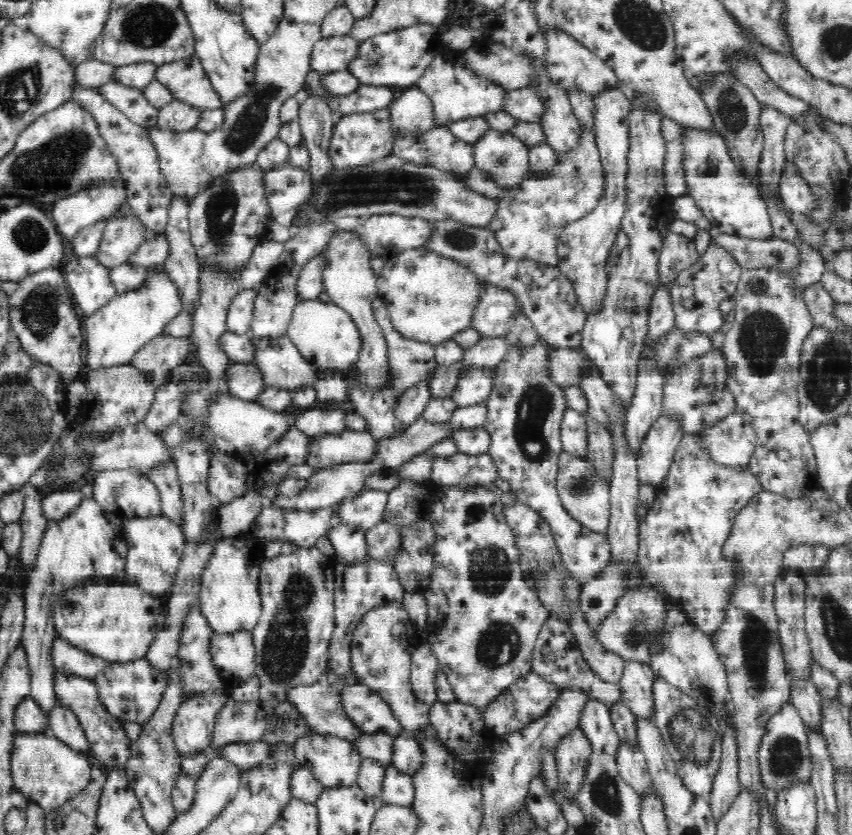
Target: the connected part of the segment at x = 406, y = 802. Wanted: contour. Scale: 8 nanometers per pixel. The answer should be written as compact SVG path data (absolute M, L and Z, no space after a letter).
M394 766L386 769L384 792L382 792L382 800L379 801L379 805L393 804L412 807L414 798L416 798L416 787L412 777Z

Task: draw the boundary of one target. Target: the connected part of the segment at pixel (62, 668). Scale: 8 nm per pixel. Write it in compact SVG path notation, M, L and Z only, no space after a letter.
M60 634L54 637L52 650L50 650L50 663L54 678L80 678L89 680L108 666L108 662L92 657L72 644Z

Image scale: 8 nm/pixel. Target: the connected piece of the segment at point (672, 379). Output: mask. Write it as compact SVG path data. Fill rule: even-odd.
M714 350L689 366L674 368L674 374L665 377L664 415L682 415L682 423L688 434L702 435L716 428L728 416L737 413L736 399L730 393L727 382L727 362L720 350Z

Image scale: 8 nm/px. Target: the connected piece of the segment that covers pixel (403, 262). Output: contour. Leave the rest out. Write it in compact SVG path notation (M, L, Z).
M430 249L406 252L396 256L396 259L388 260L376 283L379 294L377 298L386 305L396 330L405 337L419 339L433 345L444 342L446 339L454 339L454 336L473 327L476 310L484 296L484 286L485 283L471 268L456 260L439 256Z

